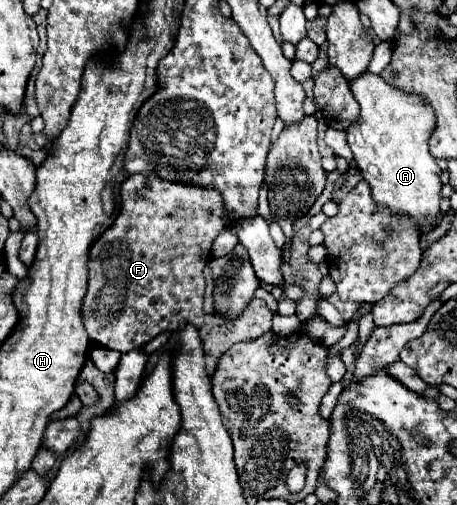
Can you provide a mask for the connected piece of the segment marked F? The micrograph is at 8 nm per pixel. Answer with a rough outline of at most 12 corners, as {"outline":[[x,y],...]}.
{"outline":[[135,175],[81,319],[127,353],[205,321],[213,189]]}

